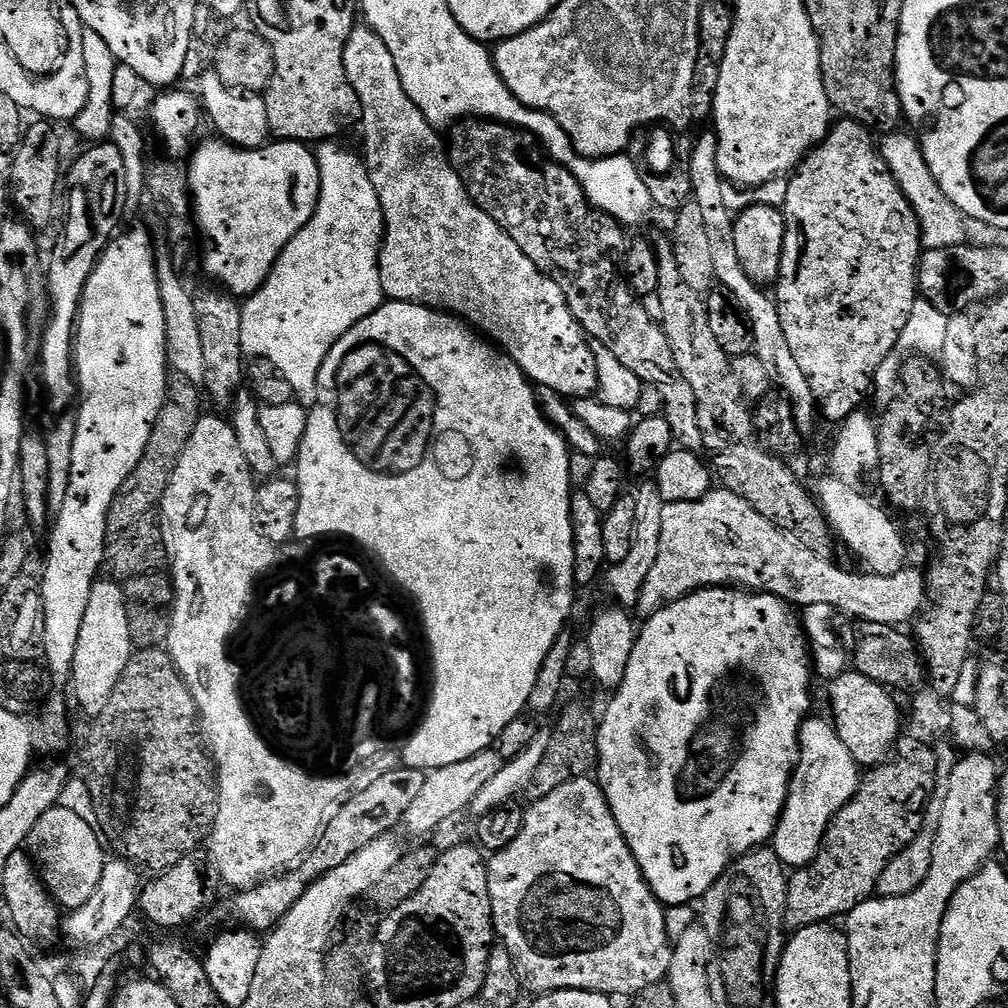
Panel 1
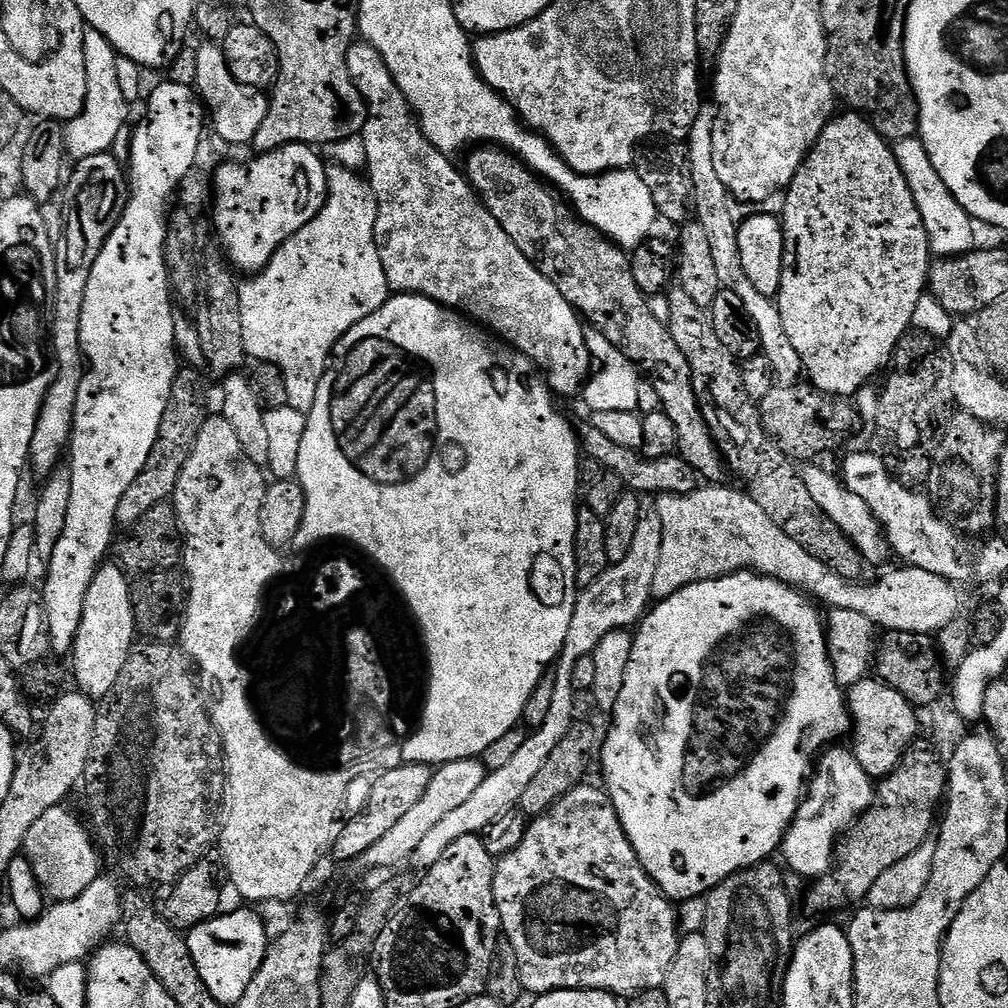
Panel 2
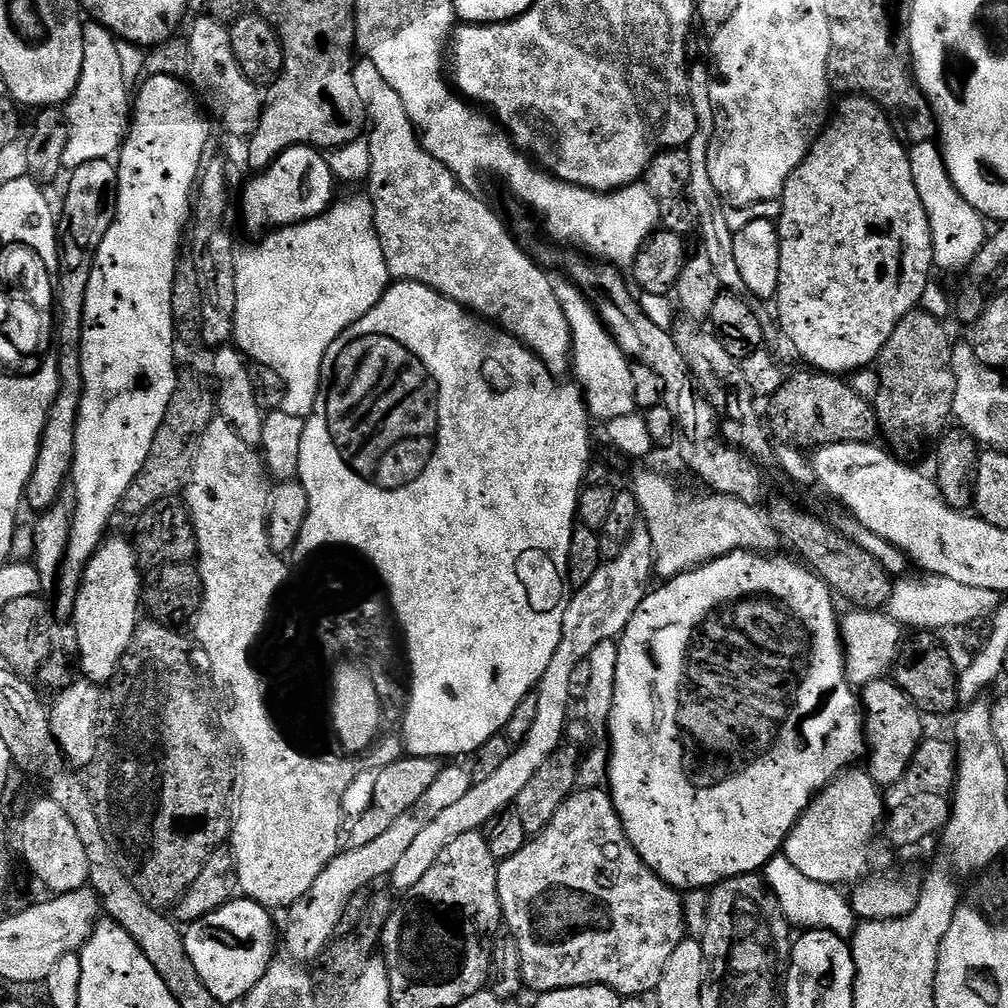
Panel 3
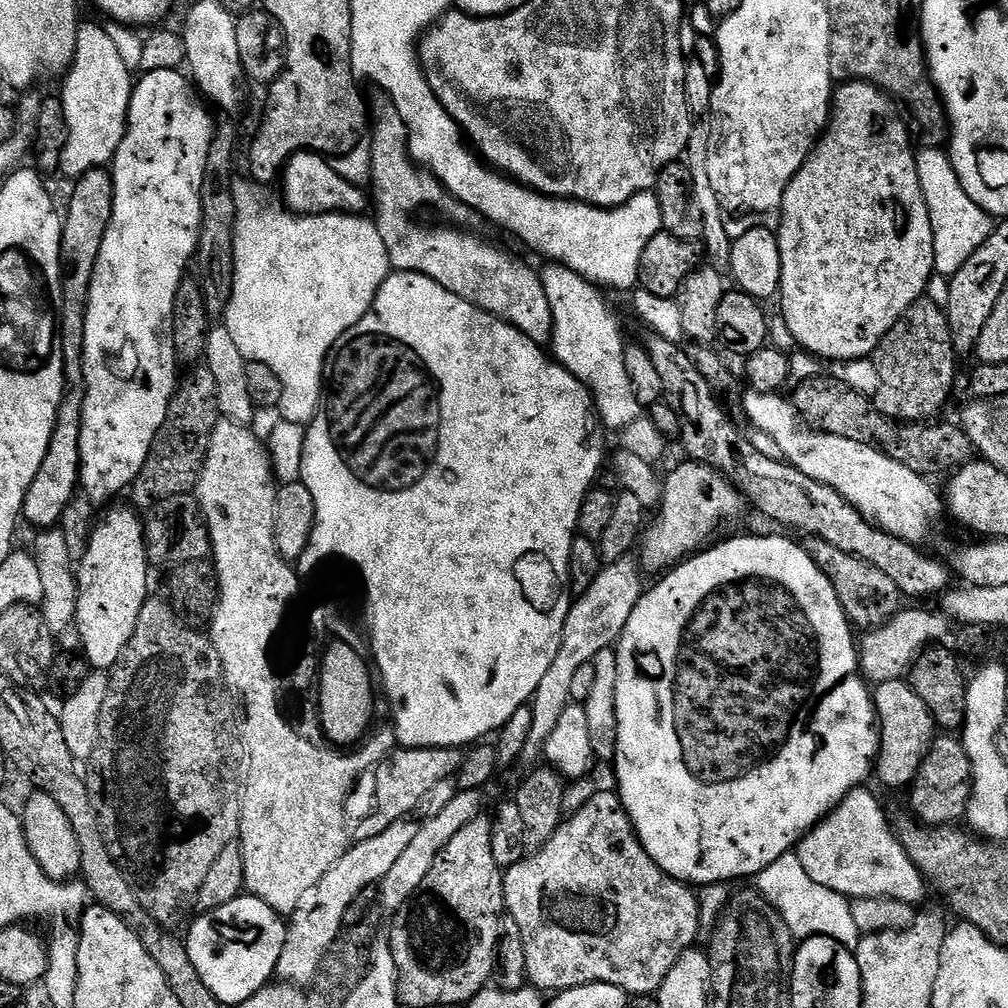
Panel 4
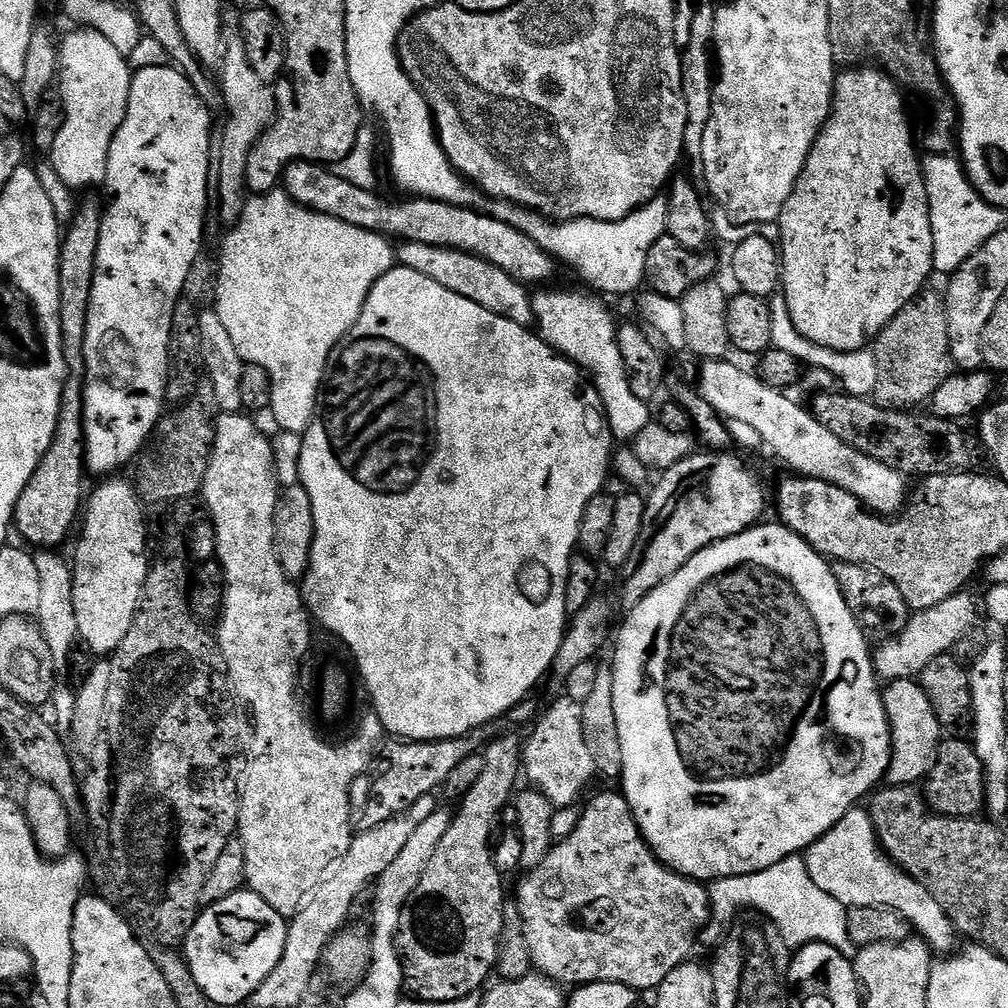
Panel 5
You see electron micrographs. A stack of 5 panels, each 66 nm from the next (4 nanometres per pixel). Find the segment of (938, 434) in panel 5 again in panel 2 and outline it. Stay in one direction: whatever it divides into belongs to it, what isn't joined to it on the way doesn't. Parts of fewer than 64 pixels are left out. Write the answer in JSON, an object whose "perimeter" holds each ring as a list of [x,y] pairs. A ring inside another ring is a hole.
{"perimeter":[[[784,382],[779,386],[773,387],[766,398],[758,401],[760,409],[760,421],[766,430],[768,439],[782,450],[794,462],[812,462],[823,452],[832,452],[858,425],[858,413],[851,403],[844,398],[833,398],[825,392],[819,392],[808,382]]]}

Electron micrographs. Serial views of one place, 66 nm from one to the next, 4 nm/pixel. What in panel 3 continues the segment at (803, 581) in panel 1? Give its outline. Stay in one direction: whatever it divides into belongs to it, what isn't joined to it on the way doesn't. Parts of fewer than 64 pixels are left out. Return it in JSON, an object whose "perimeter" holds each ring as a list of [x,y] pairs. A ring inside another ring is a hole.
{"perimeter":[[[660,472],[638,473],[630,491],[636,496],[643,523],[652,539],[652,549],[656,552],[654,572],[661,581],[673,580],[683,572],[692,572],[731,552],[772,554],[779,549],[776,547],[781,547],[782,541],[771,519],[765,513],[763,516],[759,507],[733,496],[683,496],[672,489],[671,482]],[[925,575],[920,578],[924,580],[908,579],[900,578],[893,583],[892,596],[886,605],[887,615],[908,630],[955,630],[976,626],[979,620],[987,621],[995,616],[1002,604],[1001,593],[981,590],[978,586],[962,586],[962,582],[953,582],[950,578]]]}

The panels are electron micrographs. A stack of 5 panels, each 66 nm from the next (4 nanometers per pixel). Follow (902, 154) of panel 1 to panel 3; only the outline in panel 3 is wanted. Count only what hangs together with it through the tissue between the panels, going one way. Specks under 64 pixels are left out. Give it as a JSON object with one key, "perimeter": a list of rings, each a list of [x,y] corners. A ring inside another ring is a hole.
{"perimeter":[[[932,140],[918,142],[908,148],[910,170],[914,170],[914,186],[918,186],[918,198],[926,210],[932,235],[932,262],[937,269],[944,272],[963,273],[972,259],[982,250],[986,239],[984,232],[985,217],[981,216],[954,186],[944,164],[944,153]]]}

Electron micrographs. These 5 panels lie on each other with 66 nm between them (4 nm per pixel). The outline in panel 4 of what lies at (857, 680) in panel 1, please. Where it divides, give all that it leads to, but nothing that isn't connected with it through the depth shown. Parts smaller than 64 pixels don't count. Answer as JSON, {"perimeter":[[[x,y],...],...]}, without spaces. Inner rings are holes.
{"perimeter":[[[907,679],[891,680],[875,685],[874,703],[880,729],[880,750],[876,754],[875,779],[880,779],[888,788],[907,789],[915,780],[928,749],[934,743],[938,725],[930,710],[918,694],[914,694]]]}

